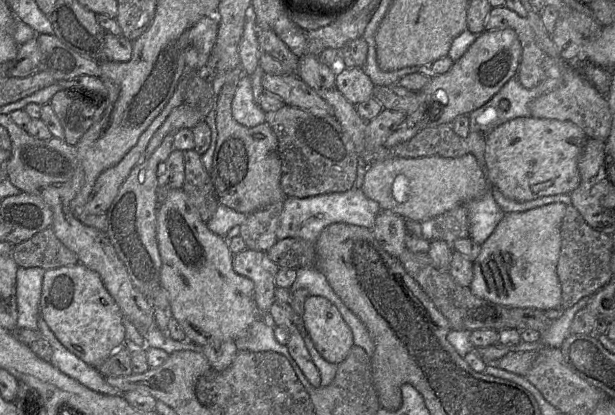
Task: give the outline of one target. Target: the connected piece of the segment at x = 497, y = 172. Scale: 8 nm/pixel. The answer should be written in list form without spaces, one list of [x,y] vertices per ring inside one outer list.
[[[515,118],[496,127],[489,134],[483,170],[490,186],[514,201],[570,194],[580,184],[578,160],[587,140],[582,129],[569,121]]]

